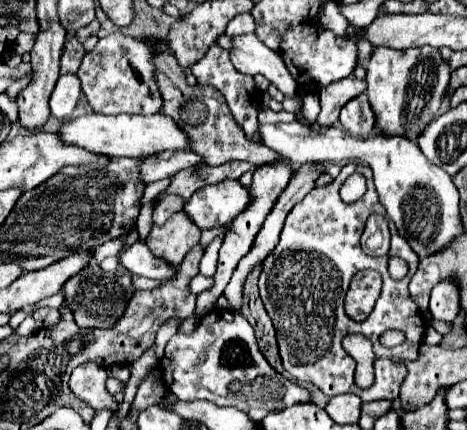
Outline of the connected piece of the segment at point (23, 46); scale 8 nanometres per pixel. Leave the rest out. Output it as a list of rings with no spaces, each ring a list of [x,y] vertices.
[[[22,32],[22,34],[16,38],[16,52],[18,52],[20,56],[24,56],[26,52],[32,50],[34,40],[36,40],[36,38],[32,38],[32,34],[24,34],[24,32]]]

